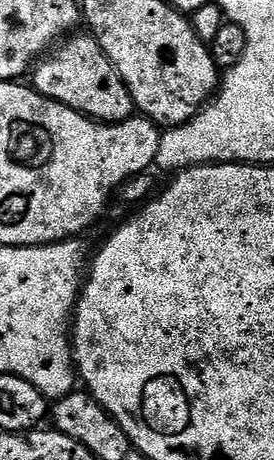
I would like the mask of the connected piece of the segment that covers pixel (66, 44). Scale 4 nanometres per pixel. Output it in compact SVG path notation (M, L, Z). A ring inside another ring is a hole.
M69 35L52 46L31 70L31 88L101 123L115 123L133 116L132 96L114 63L90 35Z

